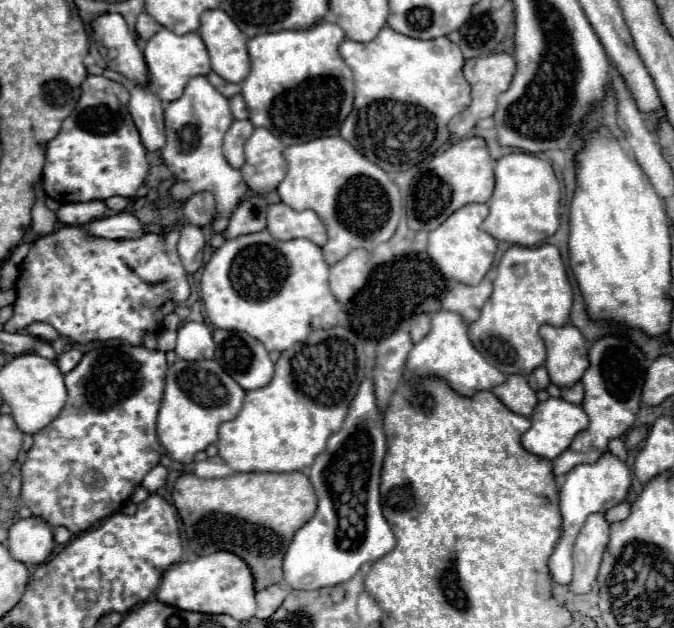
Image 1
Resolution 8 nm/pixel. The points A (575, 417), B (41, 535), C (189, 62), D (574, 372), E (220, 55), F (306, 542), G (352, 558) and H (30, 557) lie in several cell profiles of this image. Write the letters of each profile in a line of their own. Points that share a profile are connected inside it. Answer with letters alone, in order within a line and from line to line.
A
B H
C
D
E
F G

